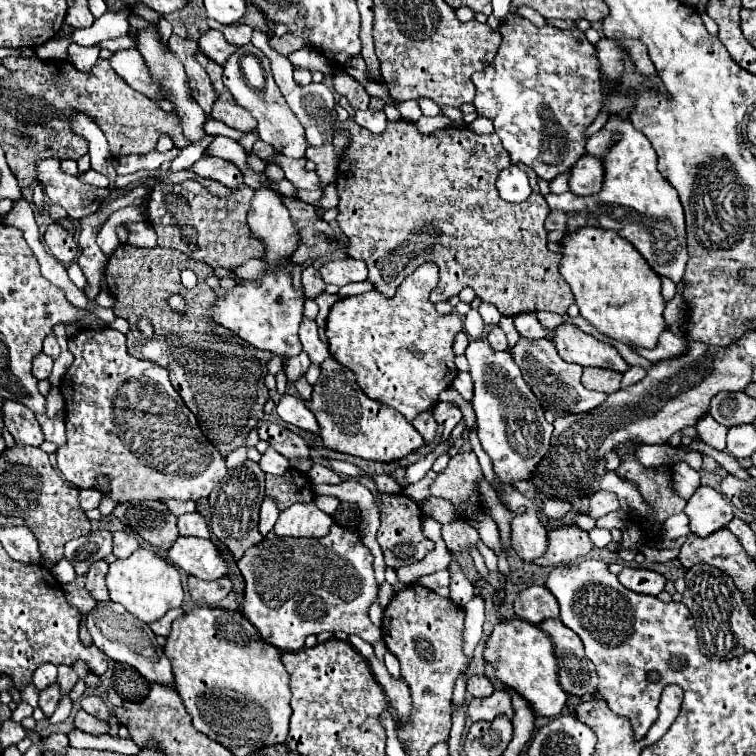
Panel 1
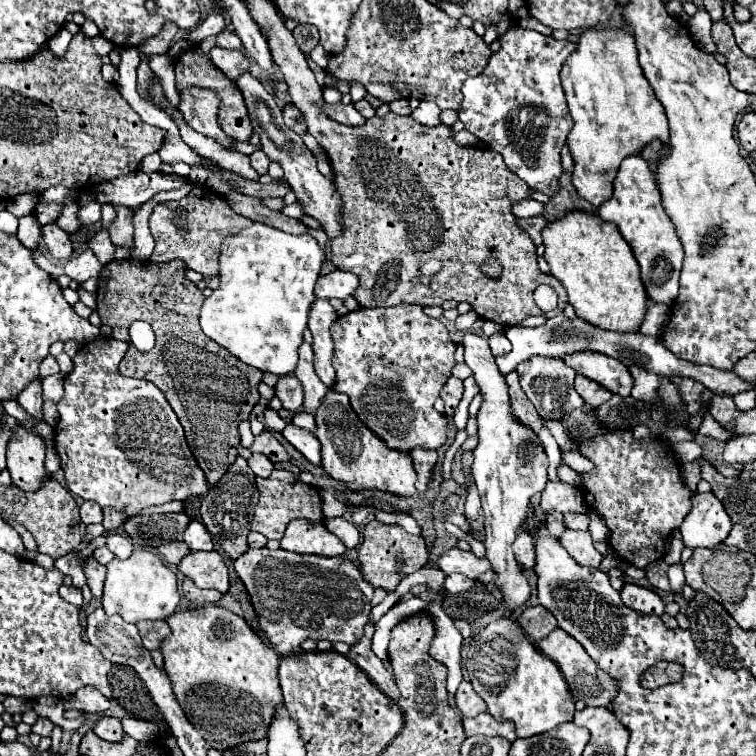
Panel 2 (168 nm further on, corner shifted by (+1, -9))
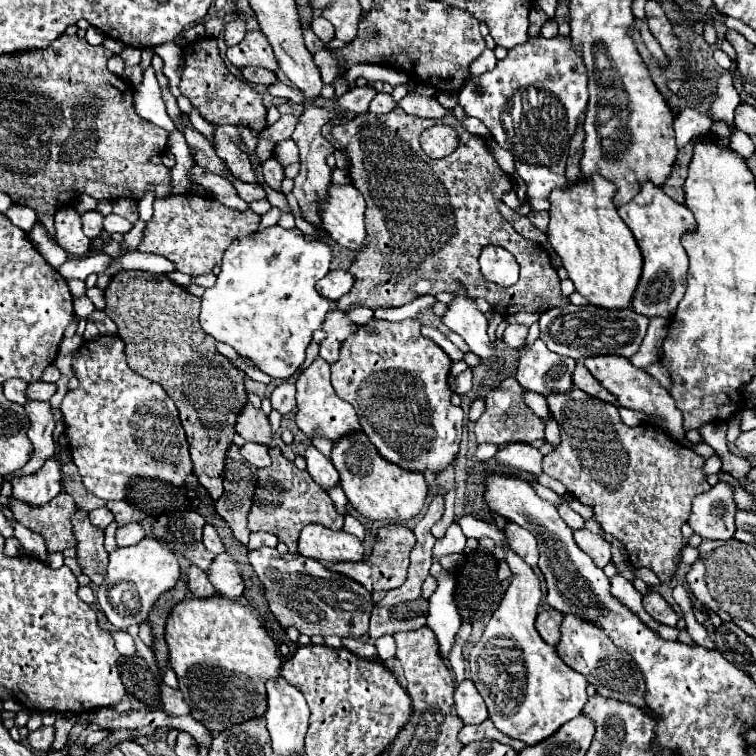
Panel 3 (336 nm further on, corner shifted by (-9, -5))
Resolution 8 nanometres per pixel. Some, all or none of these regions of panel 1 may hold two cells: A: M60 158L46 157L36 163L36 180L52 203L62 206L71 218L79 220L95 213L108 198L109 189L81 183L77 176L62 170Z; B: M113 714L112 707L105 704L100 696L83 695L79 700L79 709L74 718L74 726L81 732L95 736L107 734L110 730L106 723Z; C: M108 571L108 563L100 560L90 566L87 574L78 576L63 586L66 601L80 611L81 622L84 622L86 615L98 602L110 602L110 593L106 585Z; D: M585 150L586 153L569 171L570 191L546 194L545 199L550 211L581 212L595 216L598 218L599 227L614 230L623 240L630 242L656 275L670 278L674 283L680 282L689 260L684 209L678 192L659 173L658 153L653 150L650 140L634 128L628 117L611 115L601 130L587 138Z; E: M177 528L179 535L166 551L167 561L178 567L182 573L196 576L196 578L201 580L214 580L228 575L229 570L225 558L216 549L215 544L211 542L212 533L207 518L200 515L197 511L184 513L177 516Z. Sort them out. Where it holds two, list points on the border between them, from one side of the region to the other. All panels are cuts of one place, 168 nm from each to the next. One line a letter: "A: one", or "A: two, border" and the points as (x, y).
A: one
B: two, border (79, 707), (92, 715), (105, 721)
C: two, border (84, 575), (84, 587), (96, 603)
D: two, border (586, 153), (600, 161), (603, 169), (601, 188), (593, 194), (580, 196), (570, 191)
E: two, border (179, 535), (195, 536), (210, 539)

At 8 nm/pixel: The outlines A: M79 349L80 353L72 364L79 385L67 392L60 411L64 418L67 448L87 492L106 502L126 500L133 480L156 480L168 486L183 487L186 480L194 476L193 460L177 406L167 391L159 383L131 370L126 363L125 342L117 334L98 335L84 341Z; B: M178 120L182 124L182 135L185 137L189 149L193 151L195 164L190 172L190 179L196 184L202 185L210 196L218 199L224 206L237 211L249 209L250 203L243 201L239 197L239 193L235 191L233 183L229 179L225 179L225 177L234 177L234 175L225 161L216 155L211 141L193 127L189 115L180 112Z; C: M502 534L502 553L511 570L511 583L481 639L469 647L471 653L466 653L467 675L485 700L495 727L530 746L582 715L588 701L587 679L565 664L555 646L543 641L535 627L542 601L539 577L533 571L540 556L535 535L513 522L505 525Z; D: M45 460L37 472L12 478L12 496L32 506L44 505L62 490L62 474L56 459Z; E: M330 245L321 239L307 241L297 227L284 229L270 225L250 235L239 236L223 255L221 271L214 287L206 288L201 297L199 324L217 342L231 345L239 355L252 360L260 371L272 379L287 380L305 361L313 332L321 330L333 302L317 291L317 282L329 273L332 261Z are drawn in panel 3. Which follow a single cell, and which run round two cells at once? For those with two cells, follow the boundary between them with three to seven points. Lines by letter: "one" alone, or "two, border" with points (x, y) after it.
A: one
B: two, border (195, 164), (210, 171), (224, 177)
C: two, border (505, 531), (509, 537), (509, 545), (532, 567)
D: one
E: one

